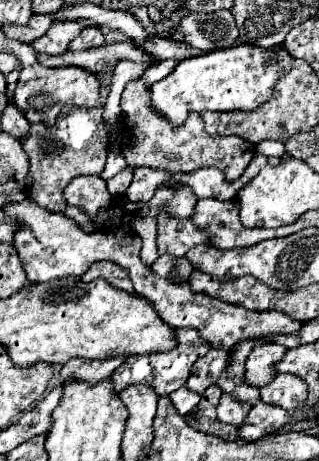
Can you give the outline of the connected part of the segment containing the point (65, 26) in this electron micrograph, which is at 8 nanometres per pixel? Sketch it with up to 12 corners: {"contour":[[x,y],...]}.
{"contour":[[54,22],[30,46],[50,56],[64,54],[82,32],[80,22]]}

